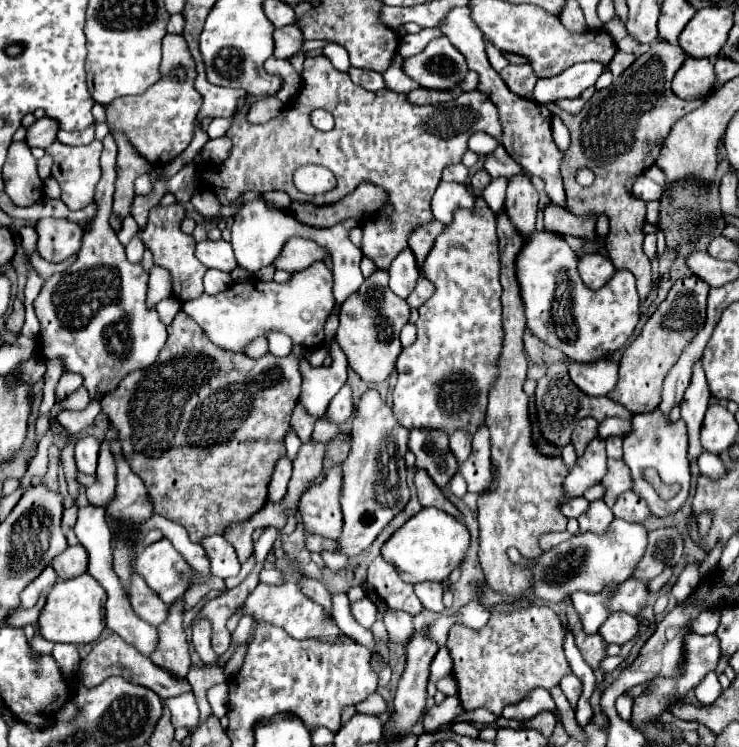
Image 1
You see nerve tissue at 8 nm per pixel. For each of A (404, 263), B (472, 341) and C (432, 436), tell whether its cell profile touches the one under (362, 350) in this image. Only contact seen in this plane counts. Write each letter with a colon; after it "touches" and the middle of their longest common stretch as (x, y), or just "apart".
A: touches (391, 289)
B: touches (398, 358)
C: apart

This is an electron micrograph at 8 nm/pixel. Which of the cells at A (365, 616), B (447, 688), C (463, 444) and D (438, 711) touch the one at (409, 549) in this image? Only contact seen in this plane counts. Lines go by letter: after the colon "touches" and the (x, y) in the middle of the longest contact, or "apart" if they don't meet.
A: apart
B: apart
C: apart
D: apart

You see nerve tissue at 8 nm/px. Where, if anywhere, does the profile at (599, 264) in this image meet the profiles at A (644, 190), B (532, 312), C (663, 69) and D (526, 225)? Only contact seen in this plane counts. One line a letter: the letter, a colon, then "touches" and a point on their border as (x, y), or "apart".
A: apart
B: touches (586, 285)
C: touches (611, 261)
D: apart

